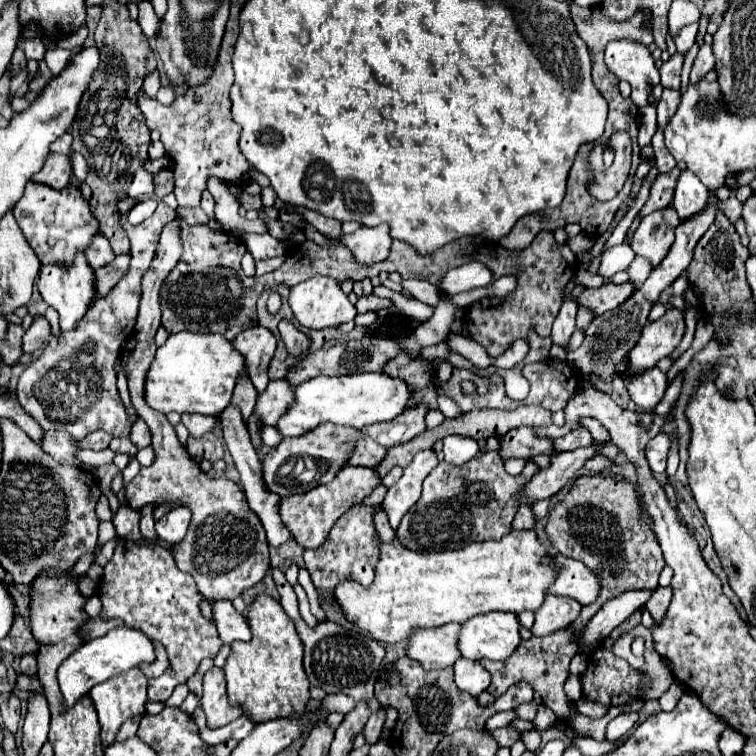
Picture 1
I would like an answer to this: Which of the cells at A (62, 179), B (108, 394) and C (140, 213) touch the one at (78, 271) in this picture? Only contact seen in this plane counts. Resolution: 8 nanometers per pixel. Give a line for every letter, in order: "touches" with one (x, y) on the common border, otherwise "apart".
A: apart
B: touches (82, 318)
C: apart

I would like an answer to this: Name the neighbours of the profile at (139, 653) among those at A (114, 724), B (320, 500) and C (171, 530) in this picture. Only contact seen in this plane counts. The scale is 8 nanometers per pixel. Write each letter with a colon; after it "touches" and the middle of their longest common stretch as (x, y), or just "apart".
A: touches (113, 677)
B: apart
C: apart

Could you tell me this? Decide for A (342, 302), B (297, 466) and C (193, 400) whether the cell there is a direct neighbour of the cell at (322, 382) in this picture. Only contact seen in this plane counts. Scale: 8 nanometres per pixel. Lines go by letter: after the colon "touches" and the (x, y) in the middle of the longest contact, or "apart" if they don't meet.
A: apart
B: touches (322, 424)
C: apart

